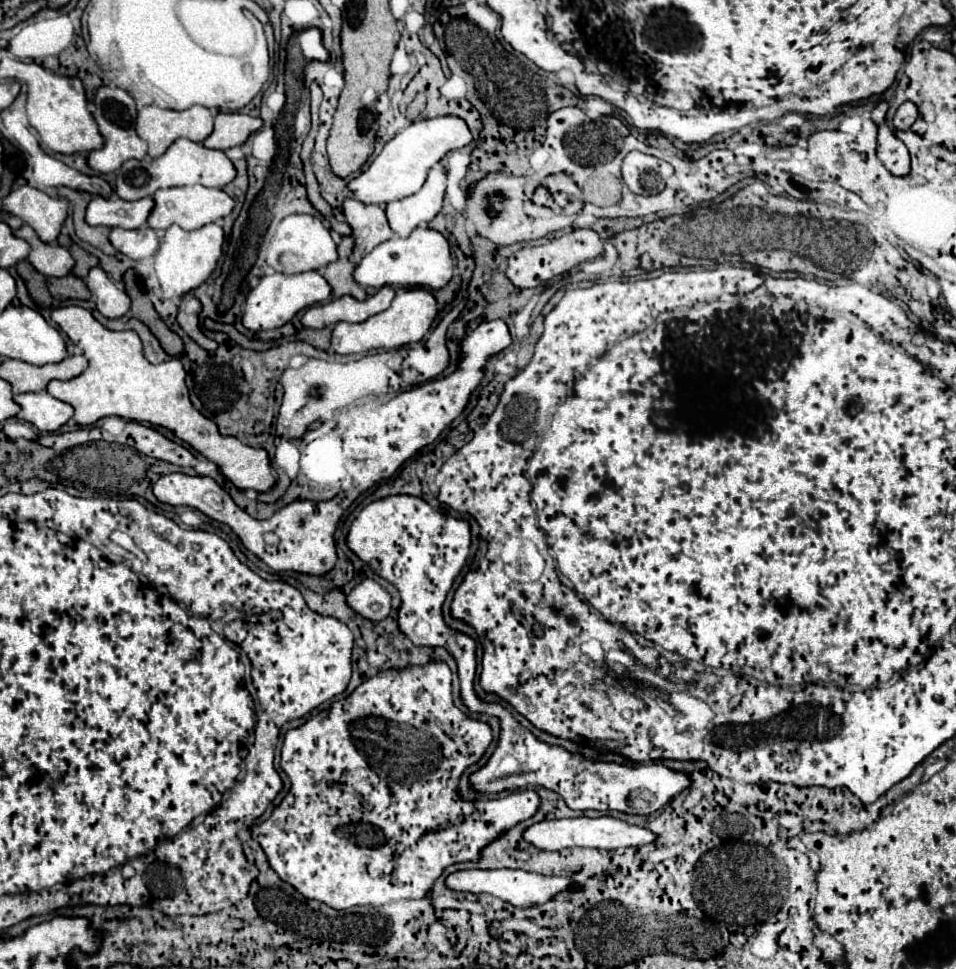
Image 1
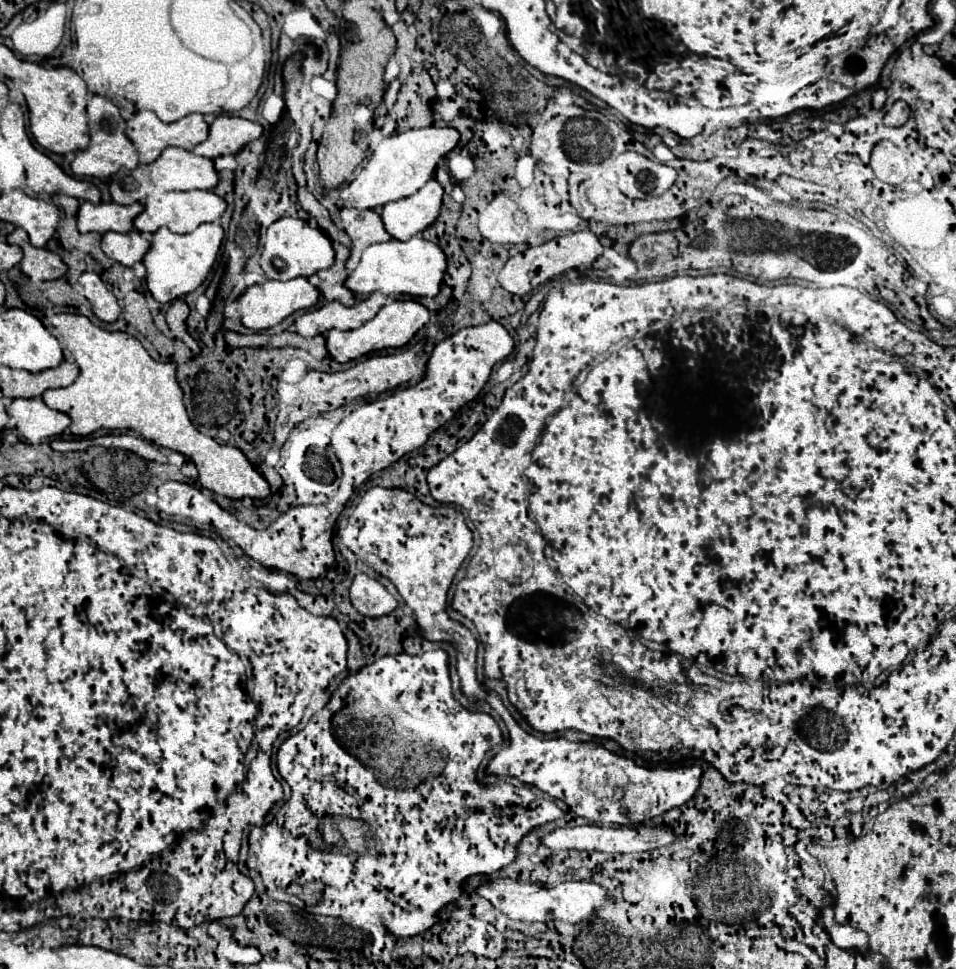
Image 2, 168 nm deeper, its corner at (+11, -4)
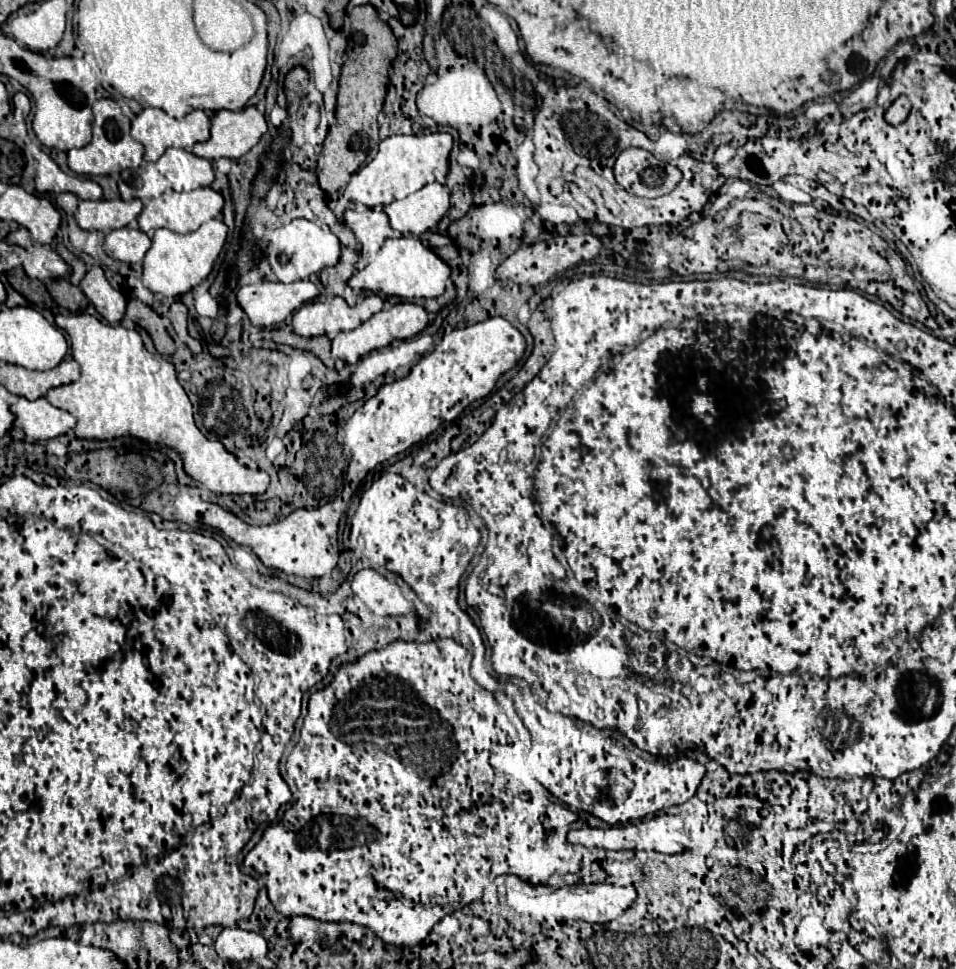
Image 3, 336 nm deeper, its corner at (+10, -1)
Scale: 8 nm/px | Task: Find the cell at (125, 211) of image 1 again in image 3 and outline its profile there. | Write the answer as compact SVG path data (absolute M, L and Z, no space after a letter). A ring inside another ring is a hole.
M139 198L131 202L123 200L81 200L77 212L77 224L83 230L101 230L111 232L123 226L129 226L143 209Z

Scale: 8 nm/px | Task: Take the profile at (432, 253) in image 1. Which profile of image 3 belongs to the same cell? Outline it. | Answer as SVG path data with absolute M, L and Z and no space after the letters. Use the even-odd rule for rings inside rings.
M387 238L381 250L371 256L369 264L355 272L349 278L351 288L359 290L371 290L381 292L387 296L399 296L399 298L437 298L445 292L447 280L449 280L451 268L449 264L439 258L431 248L427 248L419 238Z

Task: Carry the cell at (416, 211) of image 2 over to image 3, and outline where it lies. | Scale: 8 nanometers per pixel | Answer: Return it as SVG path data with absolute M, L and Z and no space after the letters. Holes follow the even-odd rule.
M433 182L425 184L421 190L409 194L403 200L395 200L385 206L385 214L391 226L401 234L419 236L439 224L439 220L449 210L449 188Z

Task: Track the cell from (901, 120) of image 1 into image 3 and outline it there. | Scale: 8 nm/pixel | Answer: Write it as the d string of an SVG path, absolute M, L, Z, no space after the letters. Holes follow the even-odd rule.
M899 96L899 98L891 104L891 108L885 112L885 120L887 120L889 124L897 126L897 124L901 124L901 122L907 120L909 110L911 110L909 98L907 98L907 96Z

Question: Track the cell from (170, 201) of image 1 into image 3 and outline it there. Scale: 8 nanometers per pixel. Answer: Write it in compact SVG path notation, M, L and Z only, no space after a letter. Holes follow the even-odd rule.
M209 186L191 190L191 192L167 190L159 198L149 200L149 204L139 214L137 222L139 222L139 228L147 234L151 234L157 228L167 228L167 230L173 230L177 234L189 234L189 232L197 230L203 222L207 222L211 218L222 221L221 210L223 210L223 196L217 190L209 188Z

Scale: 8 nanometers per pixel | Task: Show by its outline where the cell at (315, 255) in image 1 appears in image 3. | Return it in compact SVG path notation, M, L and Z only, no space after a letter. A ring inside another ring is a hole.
M305 218L293 220L287 226L277 228L267 246L267 258L269 258L271 270L279 282L307 280L311 274L317 274L319 270L323 270L327 266L335 266L339 256L341 256L339 238L327 226L315 224Z

